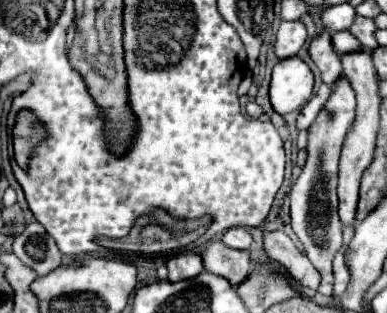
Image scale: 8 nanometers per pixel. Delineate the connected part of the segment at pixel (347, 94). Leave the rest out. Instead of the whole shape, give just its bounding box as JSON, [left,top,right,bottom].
[291,76,355,294]

